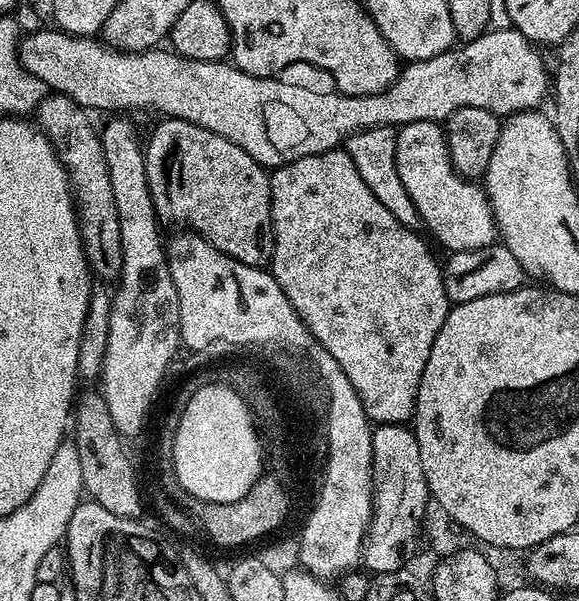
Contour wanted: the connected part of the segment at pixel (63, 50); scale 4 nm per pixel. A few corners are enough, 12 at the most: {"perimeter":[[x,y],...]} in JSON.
{"perimeter":[[46,26],[21,65],[81,108],[154,108],[266,170],[375,126],[499,118],[551,72],[510,26],[370,96]]}

